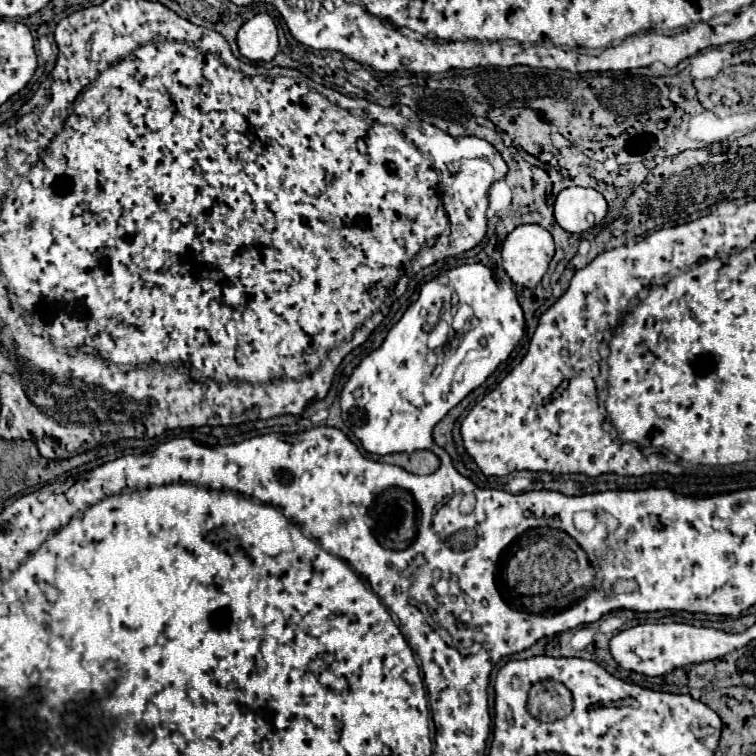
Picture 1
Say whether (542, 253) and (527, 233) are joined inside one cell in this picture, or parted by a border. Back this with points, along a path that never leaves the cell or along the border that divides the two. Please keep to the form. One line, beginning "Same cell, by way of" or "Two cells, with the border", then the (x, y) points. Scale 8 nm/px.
Same cell, by way of (534, 245)

